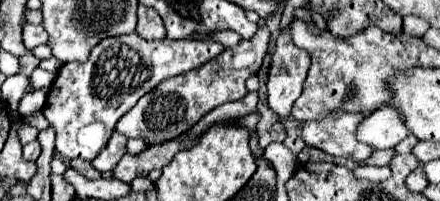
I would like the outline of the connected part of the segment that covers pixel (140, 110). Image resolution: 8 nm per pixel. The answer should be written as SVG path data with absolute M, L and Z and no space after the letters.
M259 31L253 39L241 41L231 49L227 47L223 53L219 53L205 65L159 83L155 89L151 89L151 93L147 93L147 97L141 97L139 105L135 105L135 109L131 109L131 113L127 113L123 121L119 121L117 131L123 133L125 137L145 139L149 145L159 145L179 137L211 109L227 101L239 101L249 93L245 81L255 71L259 71L263 57L267 53L267 43L269 43L269 33Z

